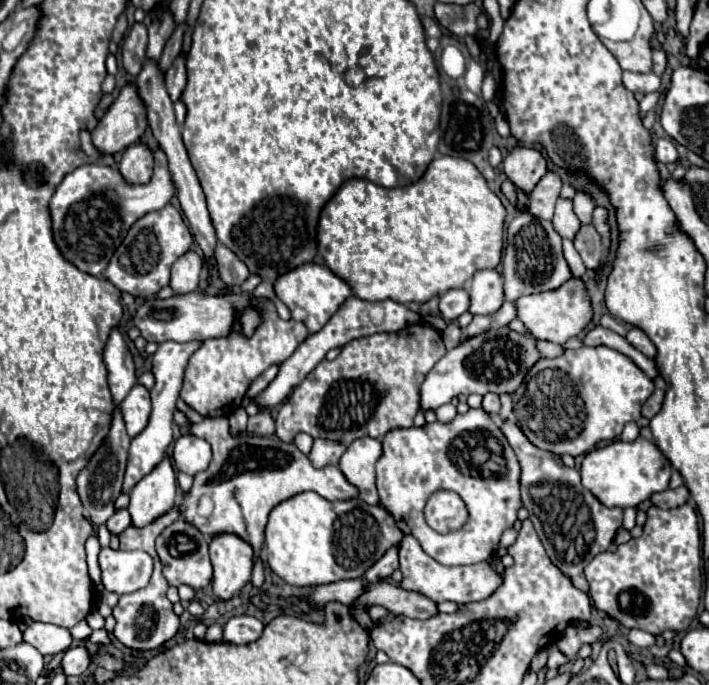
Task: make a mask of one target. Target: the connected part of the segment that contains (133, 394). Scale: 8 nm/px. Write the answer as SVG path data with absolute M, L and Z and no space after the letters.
M137 383L137 385L129 391L129 395L123 399L123 403L121 403L121 413L123 413L125 425L127 425L129 437L139 435L139 433L145 429L145 425L147 425L147 421L149 421L149 415L151 415L149 389Z

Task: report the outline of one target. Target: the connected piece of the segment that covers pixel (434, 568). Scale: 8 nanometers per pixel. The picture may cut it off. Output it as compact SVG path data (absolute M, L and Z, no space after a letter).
M405 535L403 541L399 543L399 569L403 573L401 587L407 591L421 593L435 603L439 601L453 601L457 605L465 605L471 601L481 601L489 597L499 585L501 585L501 575L497 575L487 561L475 563L475 565L461 565L461 567L447 567L431 559L419 545L419 541L413 535Z

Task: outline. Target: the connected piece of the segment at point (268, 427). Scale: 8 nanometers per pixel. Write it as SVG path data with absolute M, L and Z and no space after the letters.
M261 409L257 415L249 417L247 433L253 433L253 435L271 435L273 431L275 431L275 425L273 425L271 409Z

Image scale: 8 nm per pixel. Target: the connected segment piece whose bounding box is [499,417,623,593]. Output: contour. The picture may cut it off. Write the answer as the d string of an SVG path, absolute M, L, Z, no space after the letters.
M509 417L501 425L503 435L513 447L515 455L521 463L521 501L529 511L529 519L535 525L539 539L545 545L549 559L571 577L573 585L581 591L589 591L587 579L583 575L585 565L597 555L609 549L613 537L623 521L623 509L605 507L591 491L587 491L581 483L581 475L577 469L569 469L563 465L559 455L537 449L519 429L519 425Z

